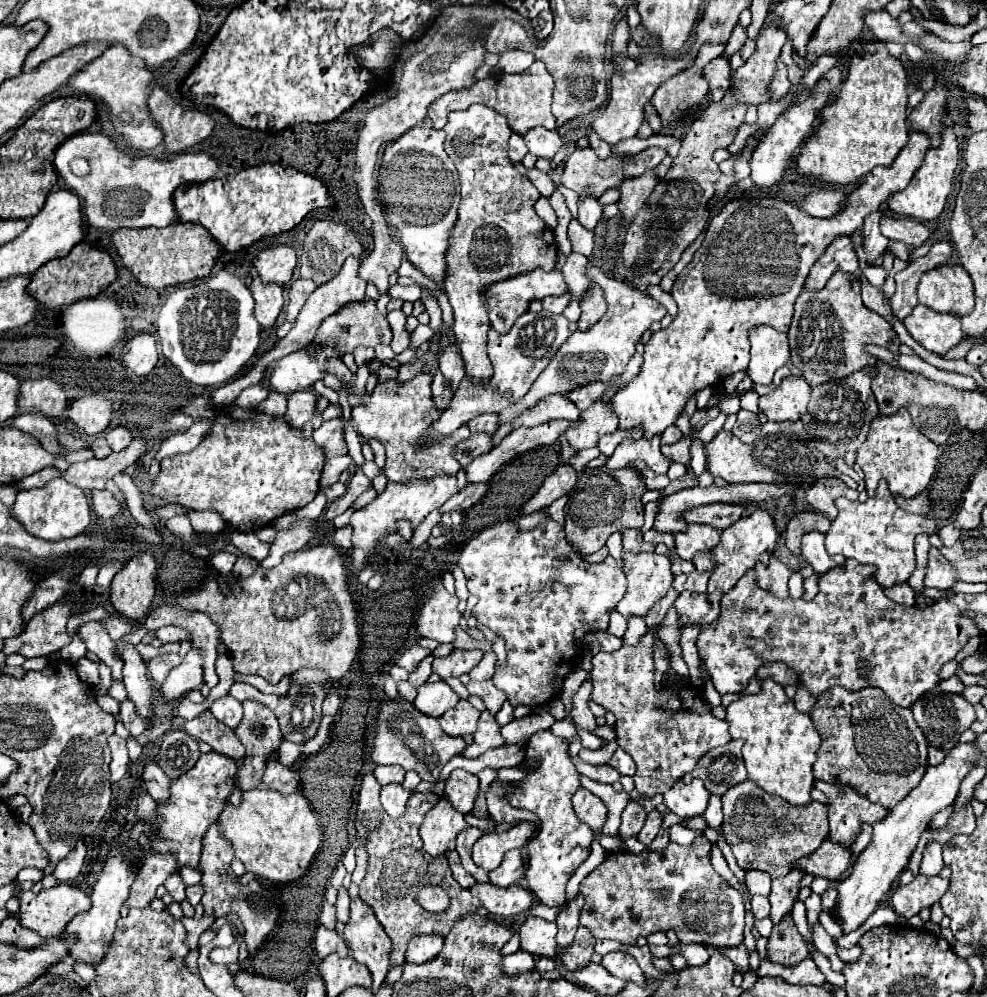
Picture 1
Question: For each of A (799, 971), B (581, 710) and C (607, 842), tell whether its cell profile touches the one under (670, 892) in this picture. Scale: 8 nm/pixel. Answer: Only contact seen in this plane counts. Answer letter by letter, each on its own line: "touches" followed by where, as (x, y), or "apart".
A: apart
B: apart
C: touches (616, 853)

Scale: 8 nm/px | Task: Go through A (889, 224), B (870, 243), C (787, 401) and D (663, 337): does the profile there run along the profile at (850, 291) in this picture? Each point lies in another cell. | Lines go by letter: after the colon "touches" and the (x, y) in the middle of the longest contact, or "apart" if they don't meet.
A: apart
B: apart
C: touches (806, 381)
D: touches (793, 309)

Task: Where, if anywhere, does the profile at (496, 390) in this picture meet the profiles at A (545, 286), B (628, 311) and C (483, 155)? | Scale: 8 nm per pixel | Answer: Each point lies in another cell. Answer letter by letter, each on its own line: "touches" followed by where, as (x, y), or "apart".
A: touches (510, 327)
B: touches (539, 374)
C: touches (488, 358)

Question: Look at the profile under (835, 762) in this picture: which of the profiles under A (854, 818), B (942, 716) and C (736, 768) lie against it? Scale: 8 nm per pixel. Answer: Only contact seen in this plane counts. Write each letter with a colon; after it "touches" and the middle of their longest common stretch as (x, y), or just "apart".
A: touches (855, 791)
B: touches (919, 727)
C: apart

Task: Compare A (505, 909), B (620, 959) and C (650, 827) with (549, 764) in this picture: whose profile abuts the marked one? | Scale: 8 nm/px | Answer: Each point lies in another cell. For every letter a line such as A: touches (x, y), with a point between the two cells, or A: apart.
A: touches (527, 888)
B: apart
C: apart

